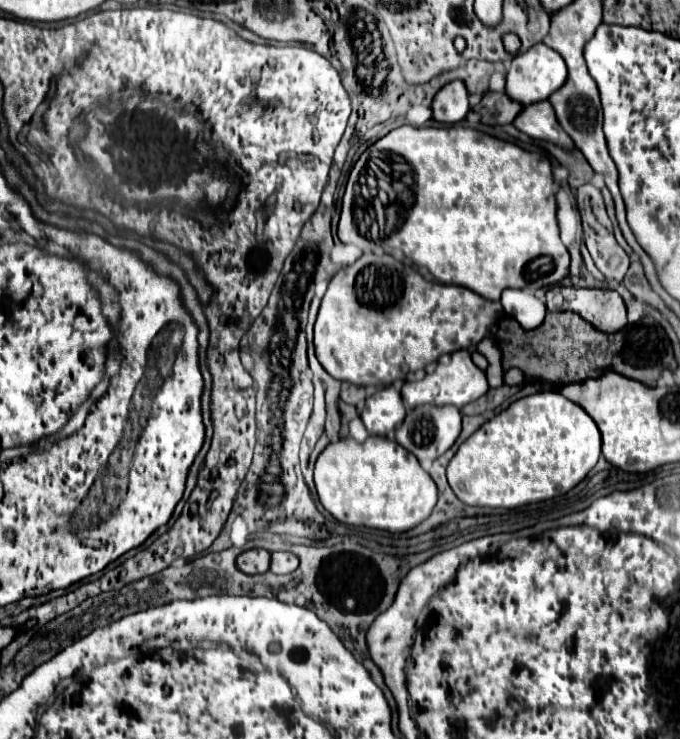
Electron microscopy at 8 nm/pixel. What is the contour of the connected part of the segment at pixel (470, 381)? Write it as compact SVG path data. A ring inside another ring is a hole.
M461 349L459 353L451 355L451 361L447 365L437 365L437 369L433 373L427 373L423 379L419 381L405 381L403 389L401 389L401 397L405 401L405 407L411 411L417 405L423 403L433 403L433 405L455 405L455 407L463 407L471 401L477 401L479 397L483 397L487 393L489 385L487 385L487 377L485 371L481 371L479 367L475 367L475 363L471 361L471 353L467 349Z

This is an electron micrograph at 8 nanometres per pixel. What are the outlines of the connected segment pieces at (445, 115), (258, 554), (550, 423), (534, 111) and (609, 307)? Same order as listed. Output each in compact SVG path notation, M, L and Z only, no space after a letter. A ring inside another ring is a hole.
M451 81L443 85L437 95L433 97L433 119L439 123L457 123L465 119L469 113L469 101L467 101L467 89L463 81Z
M249 549L243 551L237 557L237 567L247 573L247 575L255 575L255 573L265 573L269 569L269 551L265 549Z
M541 391L511 403L505 411L495 415L479 427L467 441L461 443L457 453L447 465L447 481L453 493L465 505L477 507L505 507L515 509L529 503L539 503L567 493L595 467L601 457L602 439L595 421L575 403L561 393Z
M547 99L525 105L523 111L515 117L513 125L519 131L523 131L535 139L545 139L545 141L551 141L551 143L561 145L565 149L573 147L571 137L567 137L567 133L557 123L555 111Z
M553 285L547 291L549 311L575 311L603 333L617 333L627 325L621 295L611 289L575 289Z

